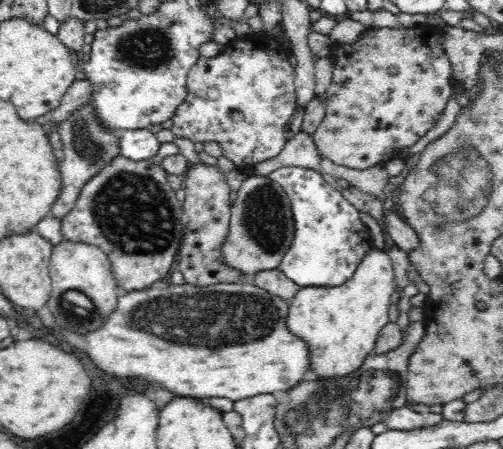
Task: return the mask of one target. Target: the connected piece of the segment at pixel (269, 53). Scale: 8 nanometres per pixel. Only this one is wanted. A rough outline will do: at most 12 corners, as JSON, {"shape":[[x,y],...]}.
{"shape":[[279,40],[199,58],[170,130],[240,169],[300,111]]}

